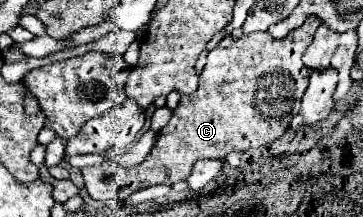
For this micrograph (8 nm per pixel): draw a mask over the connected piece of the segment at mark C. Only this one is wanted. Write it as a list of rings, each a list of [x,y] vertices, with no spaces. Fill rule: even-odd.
[[[309,16],[303,26],[281,40],[273,40],[269,32],[255,32],[243,34],[229,48],[213,48],[207,52],[199,88],[179,100],[169,124],[157,134],[153,150],[141,164],[123,168],[115,162],[105,162],[103,166],[87,166],[81,170],[89,196],[95,200],[125,200],[141,188],[185,180],[191,166],[201,158],[221,160],[229,152],[259,148],[279,140],[291,126],[291,120],[275,120],[279,108],[267,108],[259,100],[259,76],[269,76],[269,80],[287,80],[291,76],[291,92],[305,92],[311,70],[303,64],[301,56],[319,24],[321,20],[317,16]],[[283,44],[287,50],[283,50]]]

